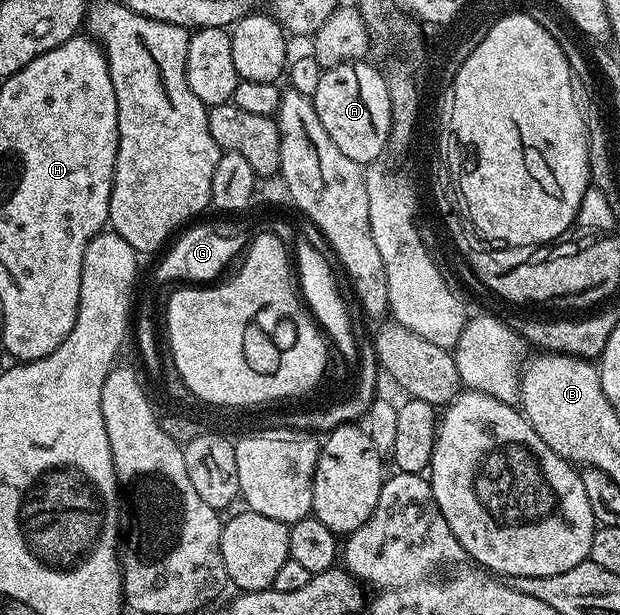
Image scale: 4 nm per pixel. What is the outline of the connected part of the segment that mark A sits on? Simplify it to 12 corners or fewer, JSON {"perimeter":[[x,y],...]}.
{"perimeter":[[367,59],[323,69],[311,100],[363,166],[390,144],[386,82]]}

